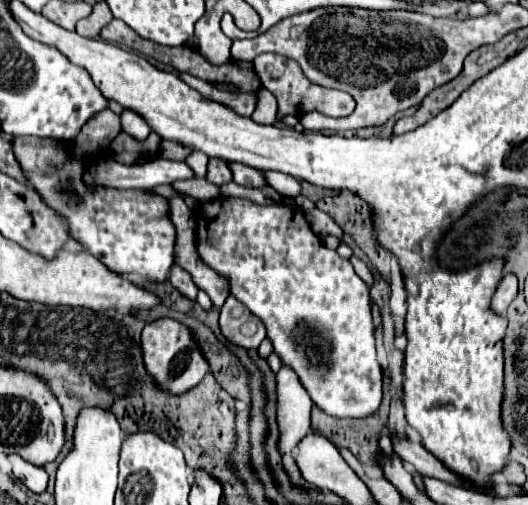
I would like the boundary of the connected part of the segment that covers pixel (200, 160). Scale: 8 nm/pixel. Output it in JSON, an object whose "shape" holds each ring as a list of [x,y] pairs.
{"shape":[[[192,152],[188,158],[186,158],[186,162],[190,162],[190,166],[194,168],[194,174],[198,176],[198,178],[202,178],[204,174],[206,174],[206,164],[208,164],[208,156],[204,154],[204,152]]]}

